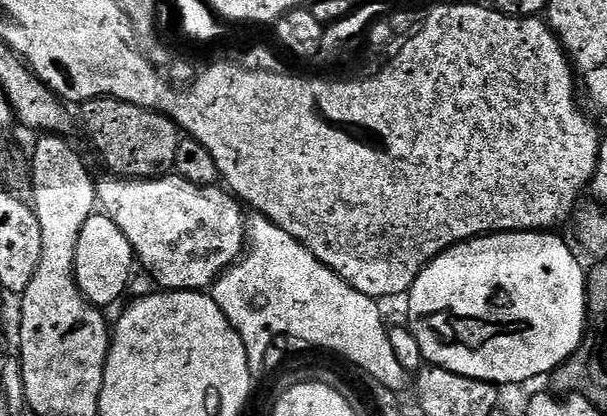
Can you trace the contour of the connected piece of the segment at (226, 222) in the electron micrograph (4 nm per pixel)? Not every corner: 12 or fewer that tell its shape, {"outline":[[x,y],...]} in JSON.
{"outline":[[105,174],[97,203],[175,292],[212,289],[247,247],[224,187]]}

